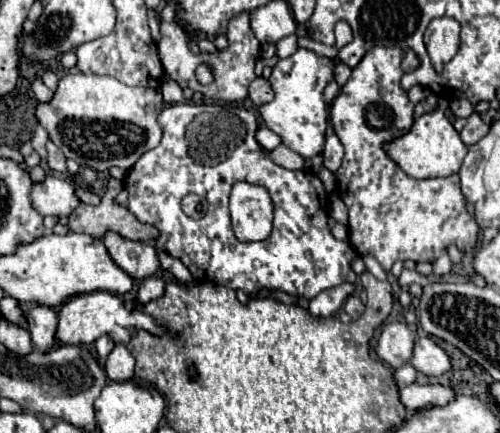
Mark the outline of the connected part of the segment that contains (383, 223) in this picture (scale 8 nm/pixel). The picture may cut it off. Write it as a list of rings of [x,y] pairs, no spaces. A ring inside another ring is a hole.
[[[374,47],[370,49],[358,67],[352,69],[350,81],[340,89],[338,97],[330,107],[330,119],[334,133],[344,145],[344,161],[342,167],[334,173],[338,181],[338,191],[342,201],[348,207],[348,241],[354,245],[354,251],[364,257],[372,255],[388,273],[396,261],[430,261],[434,263],[440,255],[448,253],[450,245],[456,245],[462,253],[472,253],[478,241],[478,223],[466,211],[466,199],[460,191],[458,175],[438,177],[418,181],[408,177],[398,163],[394,163],[388,153],[382,149],[386,141],[394,137],[402,137],[402,133],[410,131],[414,123],[414,103],[408,99],[406,91],[400,87],[400,79],[404,73],[410,73],[412,67],[418,67],[418,55],[412,49],[400,47]]]

